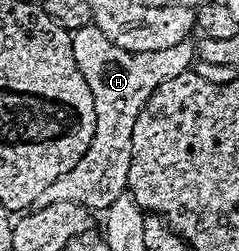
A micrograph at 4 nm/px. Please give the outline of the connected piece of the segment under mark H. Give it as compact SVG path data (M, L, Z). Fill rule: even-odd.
M93 25L74 32L72 48L78 69L82 69L82 77L86 77L86 85L90 85L90 93L94 97L94 113L100 111L96 116L96 132L74 169L70 169L70 173L62 173L54 185L43 191L38 196L36 207L45 207L54 201L74 201L83 203L93 212L104 213L119 195L125 194L130 173L134 121L138 121L138 113L158 84L170 77L178 77L193 66L197 58L196 43L189 38L171 49L127 51L111 43L102 29ZM86 49L90 49L90 57L102 65L90 63Z

